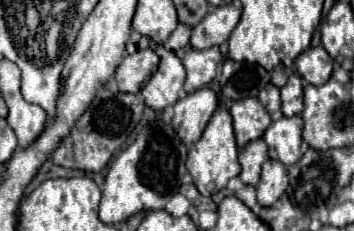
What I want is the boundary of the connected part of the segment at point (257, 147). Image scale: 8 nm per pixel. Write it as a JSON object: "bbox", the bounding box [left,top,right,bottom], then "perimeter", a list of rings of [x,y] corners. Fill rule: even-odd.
{"bbox":[238,139,268,185],"perimeter":[[[262,139],[250,141],[240,153],[238,153],[238,161],[242,165],[242,173],[240,179],[244,185],[256,185],[260,179],[260,169],[262,163],[268,159],[268,147],[264,145]]]}

